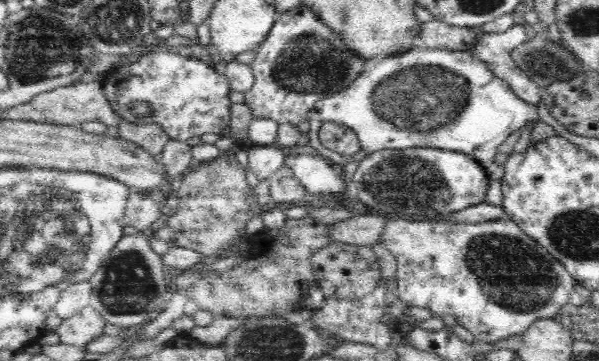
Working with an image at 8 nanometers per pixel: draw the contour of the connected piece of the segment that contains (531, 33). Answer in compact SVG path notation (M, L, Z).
M525 22L519 25L513 25L504 32L486 33L479 38L477 43L471 44L467 50L469 53L481 62L489 64L492 74L496 78L502 79L510 85L510 88L522 99L533 105L542 103L541 94L539 93L540 86L538 86L530 77L518 67L518 65L512 60L512 50L520 44L524 44L527 40L534 37L537 32L537 25L528 25Z

